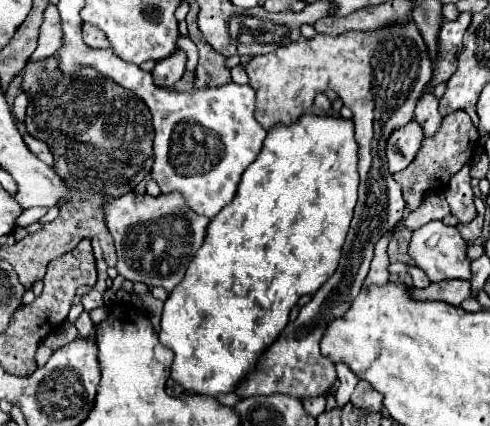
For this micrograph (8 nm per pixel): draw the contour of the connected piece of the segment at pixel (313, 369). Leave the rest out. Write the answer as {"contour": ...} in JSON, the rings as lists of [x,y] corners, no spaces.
{"contour":[[[409,22],[405,26],[385,26],[371,32],[349,32],[341,36],[301,36],[297,42],[281,46],[271,54],[253,56],[245,64],[245,72],[249,76],[249,86],[255,90],[255,118],[265,130],[277,122],[295,122],[311,108],[317,92],[325,92],[327,88],[335,90],[343,104],[353,110],[361,184],[341,262],[333,276],[315,292],[311,302],[299,310],[299,316],[289,322],[277,340],[259,356],[255,370],[235,388],[239,398],[257,394],[289,394],[295,398],[323,396],[337,382],[337,372],[335,364],[319,352],[319,340],[325,326],[333,318],[339,318],[351,306],[353,296],[359,294],[377,240],[403,218],[405,200],[401,196],[401,186],[397,186],[385,166],[385,144],[393,130],[413,120],[415,104],[433,76],[433,64],[415,22]]]}

